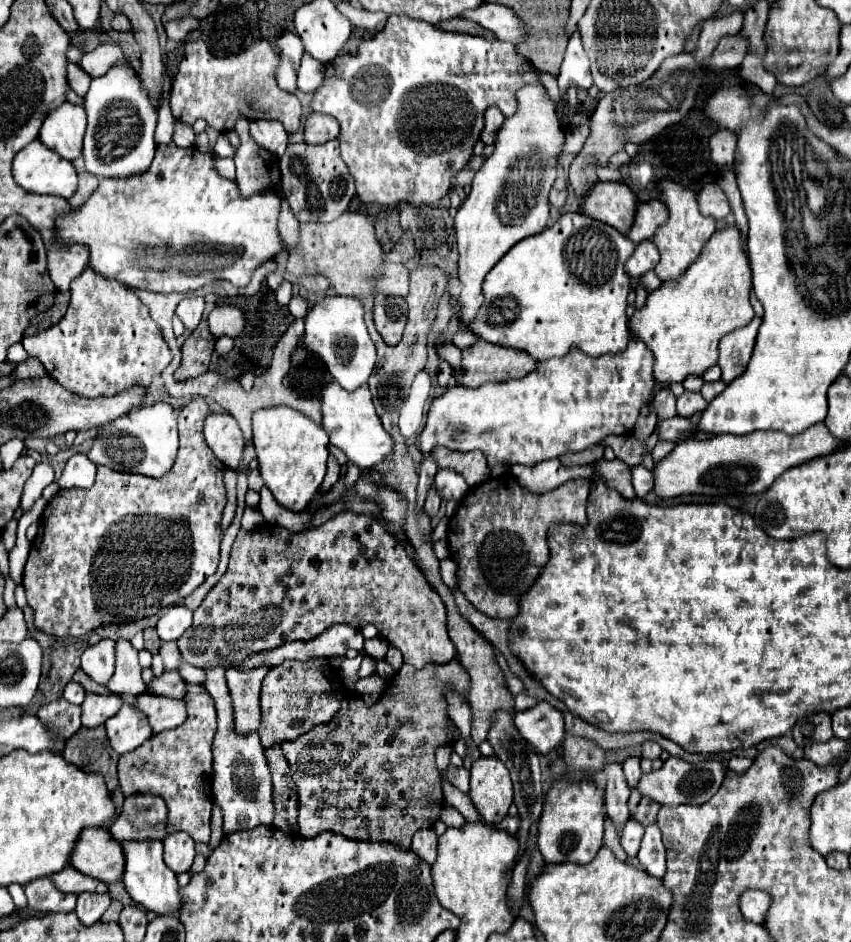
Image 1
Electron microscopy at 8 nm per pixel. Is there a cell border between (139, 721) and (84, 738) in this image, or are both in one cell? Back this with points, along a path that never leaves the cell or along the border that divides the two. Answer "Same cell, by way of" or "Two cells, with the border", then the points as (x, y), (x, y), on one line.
Two cells, with the border (104, 725), (106, 729), (107, 739), (109, 740), (111, 747), (120, 756)

